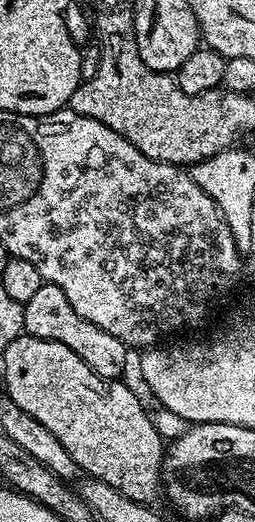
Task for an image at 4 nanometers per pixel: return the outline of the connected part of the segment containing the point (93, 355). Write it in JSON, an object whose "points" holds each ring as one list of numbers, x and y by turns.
{"points":[[44,283,30,297,30,302,23,305,24,332,27,335,70,346,70,350,74,350,74,354,78,354,78,358,82,358,82,362,86,362,86,366,90,366,90,370,94,370,94,374,98,374,104,380,119,380,125,375,124,367,127,366,130,355,128,345,114,338,114,334,106,334,106,330,94,326,94,322,86,322,86,318,82,318,82,314,78,314,78,310,70,306,66,294,58,290,58,286]]}

